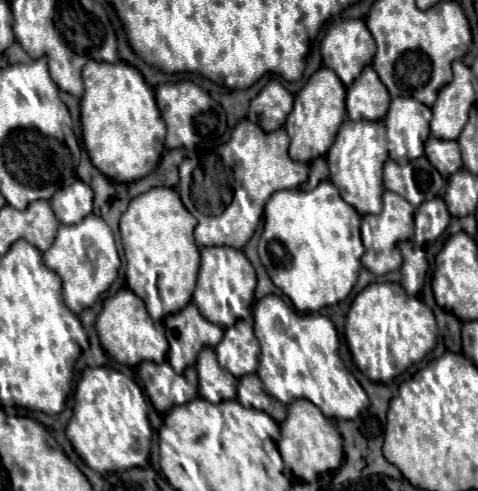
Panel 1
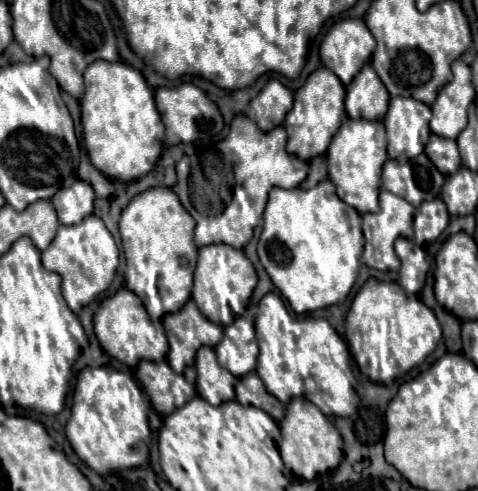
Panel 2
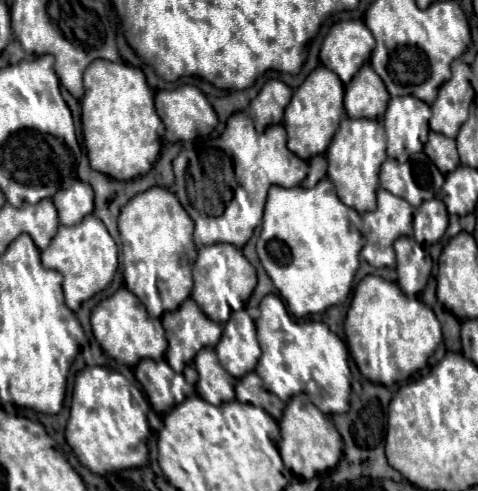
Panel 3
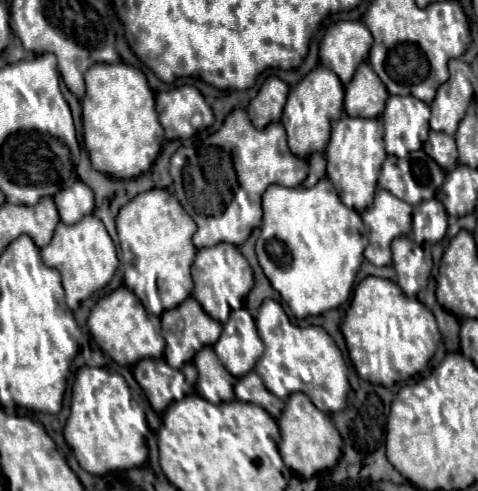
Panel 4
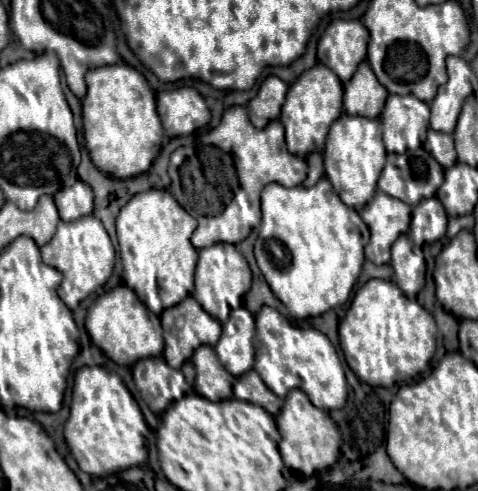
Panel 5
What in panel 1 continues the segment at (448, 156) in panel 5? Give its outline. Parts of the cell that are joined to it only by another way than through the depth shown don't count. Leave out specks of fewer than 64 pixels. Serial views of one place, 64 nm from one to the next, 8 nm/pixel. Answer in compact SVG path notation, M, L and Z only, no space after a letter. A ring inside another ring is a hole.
M430 136L426 140L426 158L442 174L444 180L448 180L462 168L460 148L454 140L436 140L434 136Z

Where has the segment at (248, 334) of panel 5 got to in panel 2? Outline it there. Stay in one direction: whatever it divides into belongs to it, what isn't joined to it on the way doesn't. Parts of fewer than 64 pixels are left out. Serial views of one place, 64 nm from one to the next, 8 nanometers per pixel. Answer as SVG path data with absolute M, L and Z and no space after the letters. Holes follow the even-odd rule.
M238 316L230 326L224 328L224 338L214 350L220 366L234 376L244 376L256 370L258 344L254 324L244 316Z

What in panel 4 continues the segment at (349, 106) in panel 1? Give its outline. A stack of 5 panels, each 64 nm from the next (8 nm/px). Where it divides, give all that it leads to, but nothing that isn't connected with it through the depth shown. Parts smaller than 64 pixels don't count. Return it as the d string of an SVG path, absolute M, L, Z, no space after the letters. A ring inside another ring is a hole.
M368 62L360 64L352 82L346 86L346 114L360 118L378 118L384 112L386 100L388 90L384 88L382 80L376 76L376 72L372 72Z

